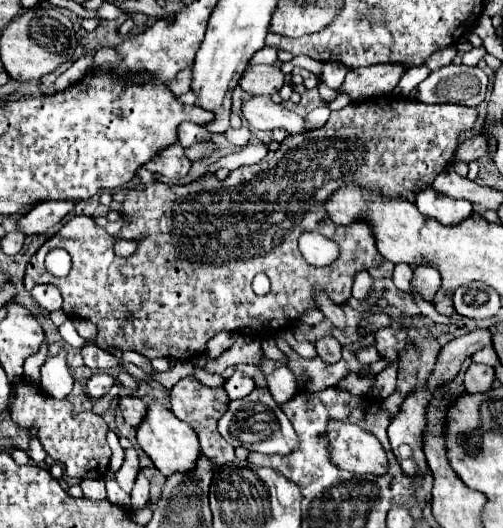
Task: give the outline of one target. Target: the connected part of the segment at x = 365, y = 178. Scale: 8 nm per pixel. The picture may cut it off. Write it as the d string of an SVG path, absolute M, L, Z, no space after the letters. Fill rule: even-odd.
M381 96L381 98L373 98L373 100L363 100L363 102L353 102L349 104L347 108L339 110L339 112L331 112L331 118L329 122L319 128L319 130L313 130L313 132L305 132L305 134L293 134L289 138L285 138L285 142L281 142L279 150L277 152L269 152L259 164L253 164L253 166L239 166L237 170L231 170L229 176L219 182L215 176L205 176L205 178L199 178L187 186L169 186L165 182L159 182L159 180L153 180L151 184L145 184L143 188L137 188L137 190L129 190L125 200L123 200L123 208L121 208L121 218L125 220L119 236L109 236L103 227L95 226L93 218L89 216L73 216L53 238L49 238L31 258L29 266L27 266L27 272L25 272L25 288L27 290L33 290L33 286L37 284L53 284L59 288L59 292L63 294L63 310L67 316L79 316L83 320L91 320L95 326L97 326L97 338L95 338L95 344L107 352L111 350L135 350L147 358L177 358L177 360L187 360L187 358L193 358L193 356L199 356L205 352L207 348L207 342L219 334L219 332L237 332L237 334L251 334L255 338L271 338L275 334L279 334L279 330L283 330L283 326L289 326L291 322L299 320L303 316L305 310L313 310L315 308L315 300L313 300L313 286L321 286L325 288L325 292L329 294L329 298L335 302L335 304L345 304L349 298L351 298L351 286L353 286L353 278L357 272L361 270L369 270L369 268L377 268L381 266L381 260L383 256L377 252L375 248L375 238L373 238L373 232L371 228L365 224L365 222L353 222L349 226L335 226L327 212L325 212L325 202L327 198L339 190L341 186L349 184L349 182L355 182L359 186L377 186L383 194L387 196L403 196L407 198L409 202L415 202L415 186L419 182L419 186L429 186L433 184L435 176L439 172L445 170L445 166L451 162L453 154L455 154L455 148L457 148L457 138L461 132L465 130L471 130L474 127L475 121L477 120L477 110L475 108L469 108L469 106L461 106L461 104L423 104L423 102L415 102L411 98L399 98L399 96ZM303 232L319 232L331 240L335 240L341 248L341 256L331 264L331 268L315 268L311 264L307 264L307 260L301 256L299 248L297 248L297 240ZM117 240L135 240L139 244L137 252L131 256L131 258L119 258L115 252L113 252L113 246ZM51 248L63 248L69 252L71 256L71 272L69 276L65 278L57 278L53 276L51 272L47 272L45 268L45 256ZM257 272L265 272L271 280L271 294L267 296L257 296L253 290L251 290L251 282L253 282L253 276ZM127 314L133 314L133 322L127 324L125 316Z

